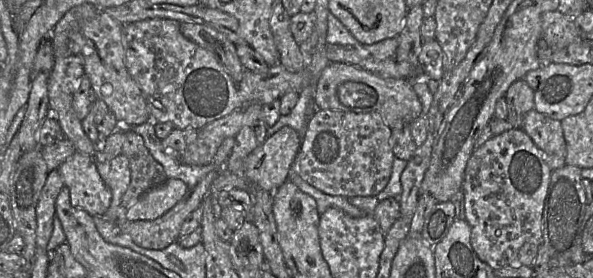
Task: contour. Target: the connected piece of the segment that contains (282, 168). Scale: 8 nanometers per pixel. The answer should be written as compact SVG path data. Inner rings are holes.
M289 126L268 135L243 162L246 180L255 187L274 192L287 180L299 149L299 134Z

